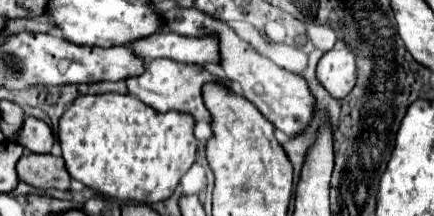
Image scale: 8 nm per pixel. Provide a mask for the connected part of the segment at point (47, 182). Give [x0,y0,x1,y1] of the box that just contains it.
[18,155,70,189]

